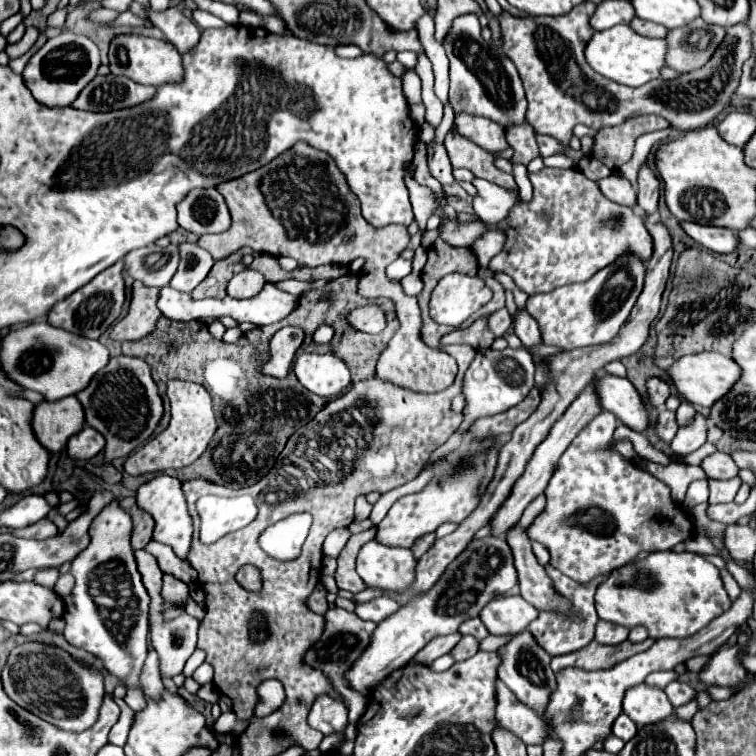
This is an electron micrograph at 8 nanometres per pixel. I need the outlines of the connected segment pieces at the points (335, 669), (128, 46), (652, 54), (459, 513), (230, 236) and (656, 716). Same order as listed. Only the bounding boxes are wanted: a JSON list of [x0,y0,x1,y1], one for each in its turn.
[[305,607,375,723],[109,35,183,85],[585,25,665,85],[377,465,481,547],[197,143,409,267],[623,683,673,725]]

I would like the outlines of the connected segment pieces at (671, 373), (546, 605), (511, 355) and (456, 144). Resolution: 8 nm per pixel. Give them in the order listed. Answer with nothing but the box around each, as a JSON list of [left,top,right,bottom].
[[667,353,741,407],[505,525,571,615],[429,349,535,463],[445,131,519,195]]

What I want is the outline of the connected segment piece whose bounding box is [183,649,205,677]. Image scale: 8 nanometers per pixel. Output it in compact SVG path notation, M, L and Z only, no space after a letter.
M197 649L197 651L189 657L189 661L187 661L185 669L183 669L183 675L185 675L185 677L191 677L193 671L195 671L203 661L205 661L205 653L201 653L201 649Z

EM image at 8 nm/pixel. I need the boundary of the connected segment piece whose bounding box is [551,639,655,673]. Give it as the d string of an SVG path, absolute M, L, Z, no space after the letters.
M645 639L643 643L623 641L621 645L609 647L609 645L601 645L601 643L593 641L587 647L579 649L577 653L567 653L567 655L561 655L561 657L553 657L551 669L555 673L559 673L567 667L579 667L579 669L585 669L585 671L611 669L617 663L621 663L621 661L625 661L625 659L629 659L629 657L641 653L641 651L647 651L653 643L655 643L653 639Z

